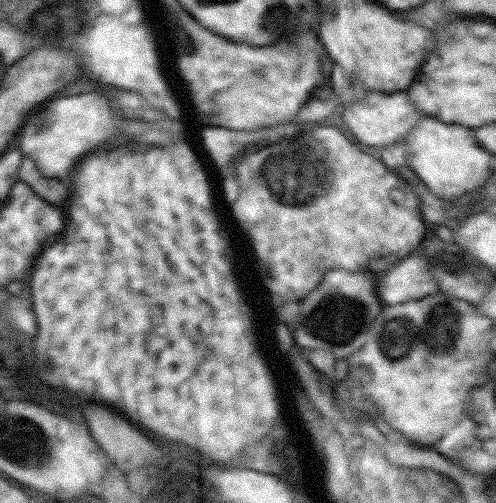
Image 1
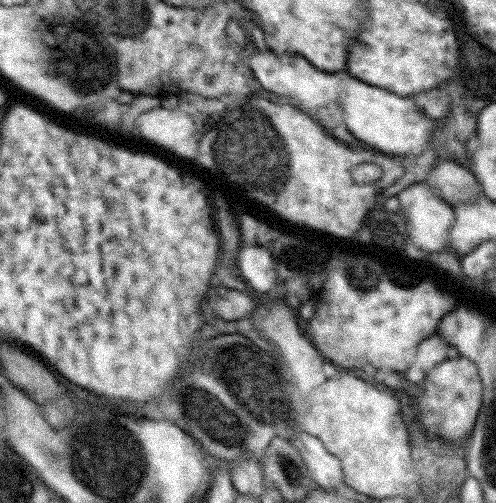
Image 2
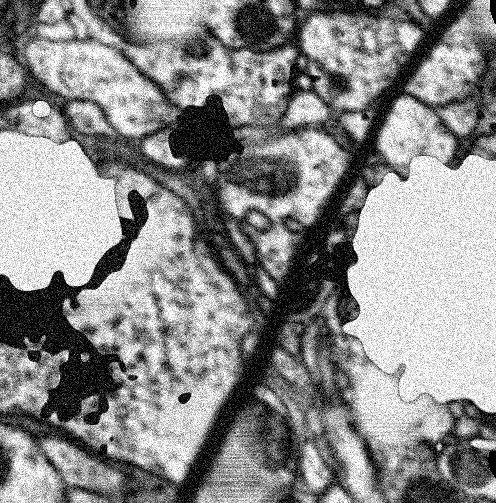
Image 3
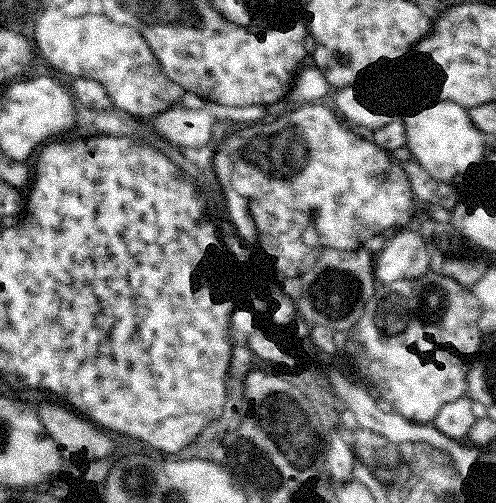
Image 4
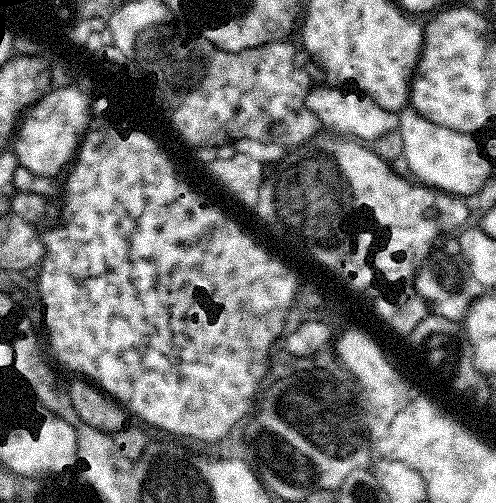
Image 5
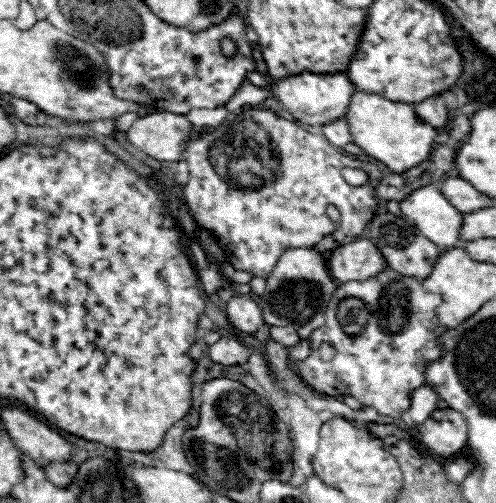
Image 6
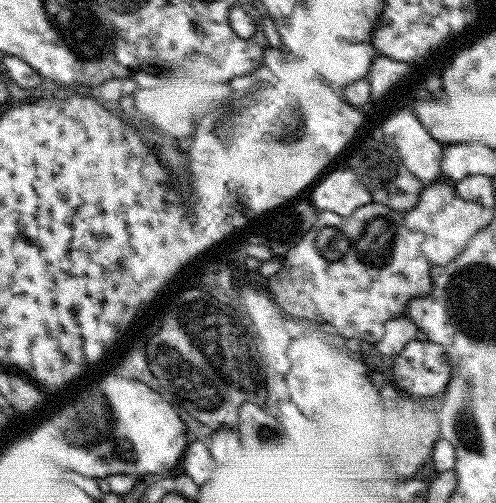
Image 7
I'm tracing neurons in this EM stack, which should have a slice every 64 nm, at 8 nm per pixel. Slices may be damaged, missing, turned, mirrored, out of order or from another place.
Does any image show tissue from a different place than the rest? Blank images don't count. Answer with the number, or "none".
none

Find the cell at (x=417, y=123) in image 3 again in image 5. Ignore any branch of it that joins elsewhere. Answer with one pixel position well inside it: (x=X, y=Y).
(x=443, y=157)

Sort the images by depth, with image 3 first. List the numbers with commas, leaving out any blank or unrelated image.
3, 4, 1, 6, 7, 2, 5

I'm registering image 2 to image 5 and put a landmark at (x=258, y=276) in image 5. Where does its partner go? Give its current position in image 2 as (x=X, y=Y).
(x=180, y=237)

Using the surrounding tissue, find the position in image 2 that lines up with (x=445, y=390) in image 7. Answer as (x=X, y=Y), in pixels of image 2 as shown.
(x=474, y=421)

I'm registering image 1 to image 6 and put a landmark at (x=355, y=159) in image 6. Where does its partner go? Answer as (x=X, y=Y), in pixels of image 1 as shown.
(x=405, y=182)

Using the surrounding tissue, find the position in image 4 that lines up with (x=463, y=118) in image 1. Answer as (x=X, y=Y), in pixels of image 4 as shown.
(x=454, y=97)

